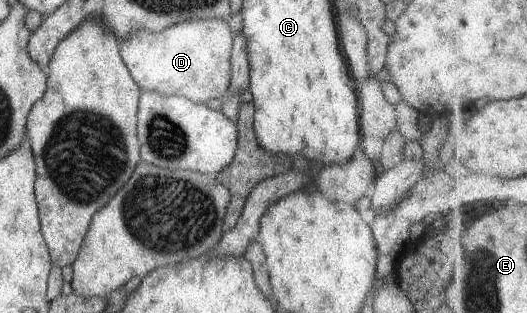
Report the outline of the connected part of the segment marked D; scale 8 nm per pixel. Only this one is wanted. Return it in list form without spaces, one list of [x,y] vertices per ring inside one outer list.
[[[224,18],[183,21],[161,33],[137,31],[118,41],[119,55],[131,79],[141,89],[157,93],[183,95],[189,101],[205,104],[207,99],[221,99],[229,87],[230,49],[233,37]]]

